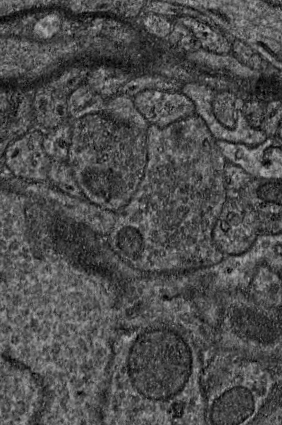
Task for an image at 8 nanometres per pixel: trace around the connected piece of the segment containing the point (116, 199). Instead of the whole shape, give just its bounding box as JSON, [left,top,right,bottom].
[66,114,147,212]

